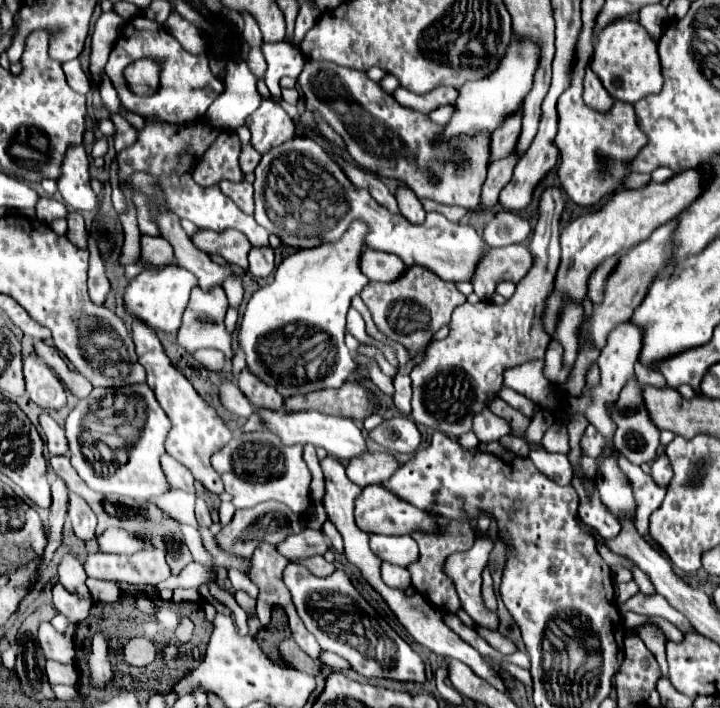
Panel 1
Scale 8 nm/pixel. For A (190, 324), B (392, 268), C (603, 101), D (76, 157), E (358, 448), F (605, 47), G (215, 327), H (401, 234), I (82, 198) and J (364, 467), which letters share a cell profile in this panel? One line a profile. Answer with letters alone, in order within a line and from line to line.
A G
B
C
D I
E
F
H
J

